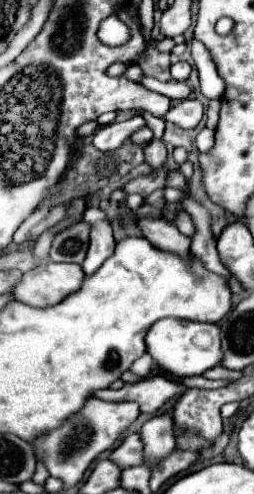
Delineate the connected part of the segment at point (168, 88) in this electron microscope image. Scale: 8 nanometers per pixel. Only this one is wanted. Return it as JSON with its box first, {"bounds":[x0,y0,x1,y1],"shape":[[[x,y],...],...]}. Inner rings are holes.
{"bounds":[141,75,191,101],"shape":[[[143,75],[141,85],[147,87],[147,89],[153,89],[153,91],[157,91],[157,93],[167,95],[169,99],[181,99],[181,101],[183,101],[183,99],[187,99],[187,97],[191,95],[191,89],[187,87],[185,81],[167,81],[167,83],[161,83],[161,81],[153,79],[153,77]]]}

